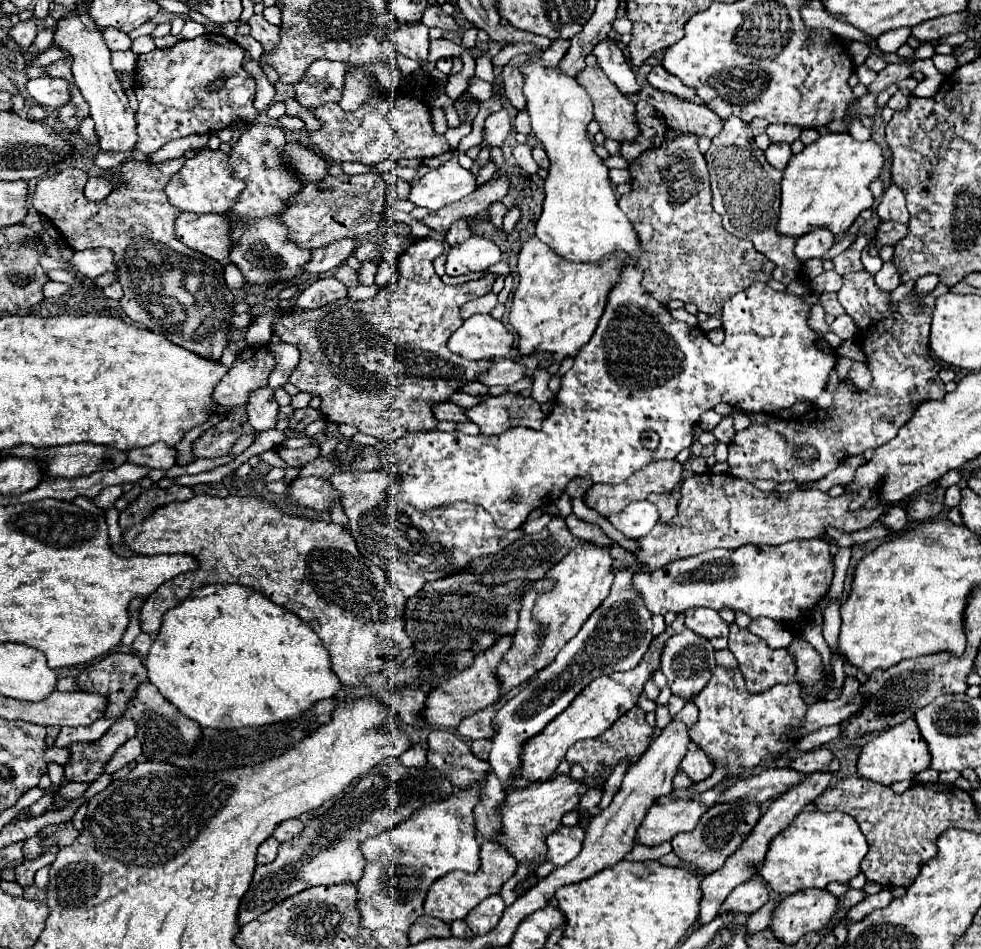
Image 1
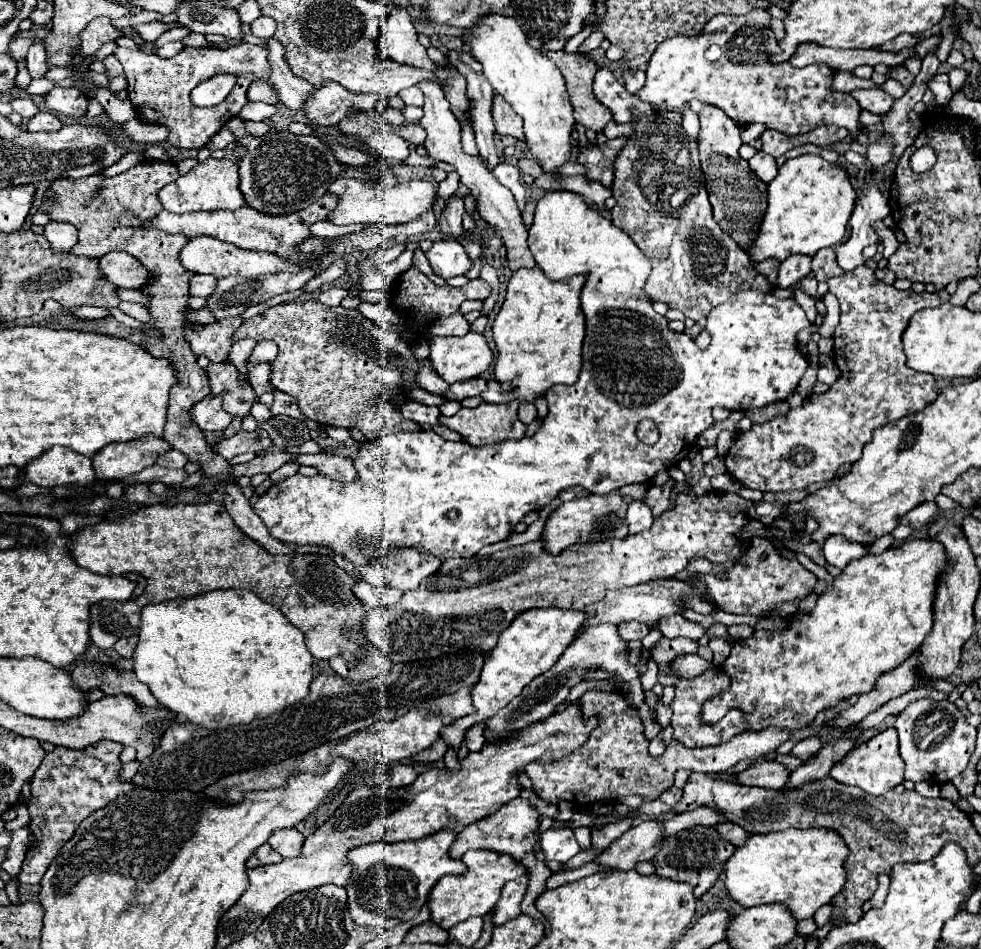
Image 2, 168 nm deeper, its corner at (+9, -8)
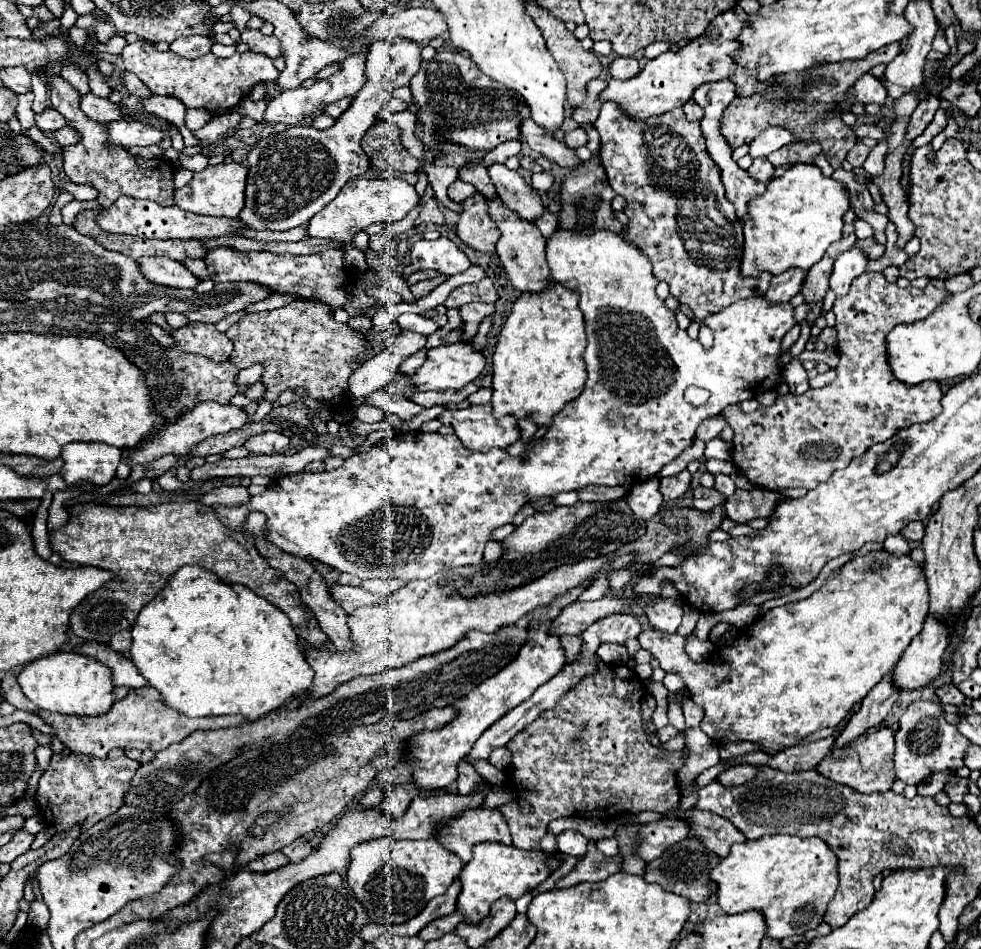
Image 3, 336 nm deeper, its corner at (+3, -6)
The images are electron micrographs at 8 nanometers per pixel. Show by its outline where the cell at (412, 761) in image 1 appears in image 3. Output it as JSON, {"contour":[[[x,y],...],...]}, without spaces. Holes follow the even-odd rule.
{"contour":[[[396,786],[396,788],[392,788],[392,790],[386,792],[386,796],[384,796],[382,804],[380,804],[380,810],[382,810],[388,818],[392,818],[392,820],[396,818],[396,820],[398,820],[400,816],[406,814],[410,802],[412,802],[410,792],[408,792],[404,786]]]}

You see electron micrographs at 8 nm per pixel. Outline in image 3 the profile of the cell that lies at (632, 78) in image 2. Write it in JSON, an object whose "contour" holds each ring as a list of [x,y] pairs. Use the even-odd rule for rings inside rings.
{"contour":[[[622,56],[614,58],[608,68],[610,68],[612,78],[618,78],[618,80],[634,78],[640,72],[640,64],[636,58],[622,58]]]}

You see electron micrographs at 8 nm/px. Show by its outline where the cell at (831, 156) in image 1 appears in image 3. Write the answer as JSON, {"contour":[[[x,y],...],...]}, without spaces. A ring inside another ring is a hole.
{"contour":[[[792,166],[782,176],[768,182],[764,194],[748,202],[748,216],[744,226],[744,254],[740,274],[746,278],[760,272],[782,274],[788,268],[808,272],[828,250],[828,246],[842,238],[842,216],[850,200],[844,186],[832,178],[824,178],[818,166]]]}

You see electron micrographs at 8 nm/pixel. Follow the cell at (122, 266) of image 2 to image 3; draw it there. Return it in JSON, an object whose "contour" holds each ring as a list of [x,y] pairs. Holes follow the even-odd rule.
{"contour":[[[138,258],[140,268],[152,282],[160,282],[172,288],[196,288],[202,280],[196,278],[186,266],[170,258]]]}

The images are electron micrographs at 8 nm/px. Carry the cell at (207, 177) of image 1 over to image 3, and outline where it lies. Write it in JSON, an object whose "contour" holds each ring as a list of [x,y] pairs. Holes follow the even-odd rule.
{"contour":[[[216,164],[206,166],[202,172],[196,172],[190,184],[174,192],[174,204],[186,212],[202,216],[226,216],[236,218],[244,206],[244,188],[246,188],[248,168],[242,164]]]}

